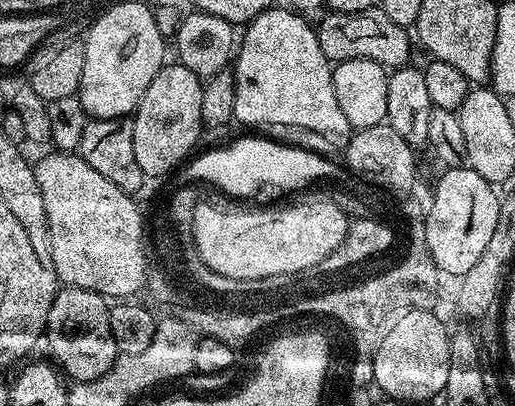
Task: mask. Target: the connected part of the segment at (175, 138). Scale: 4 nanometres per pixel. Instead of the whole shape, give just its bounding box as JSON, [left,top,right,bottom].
[133,62,205,177]

